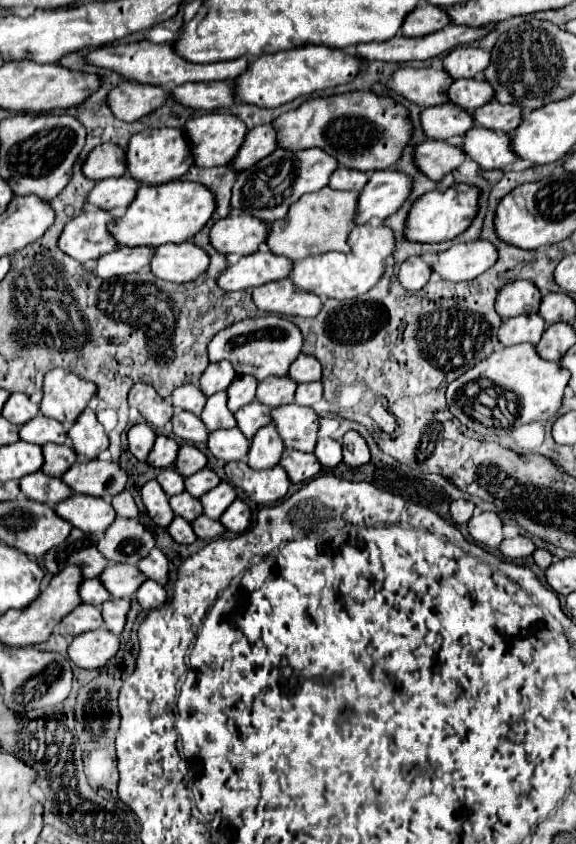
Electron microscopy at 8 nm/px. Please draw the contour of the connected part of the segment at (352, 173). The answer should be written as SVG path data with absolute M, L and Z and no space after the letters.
M339 166L331 174L327 186L331 190L351 190L351 192L359 192L359 190L363 190L365 184L367 184L367 174L363 174L359 170L347 170L347 168Z

